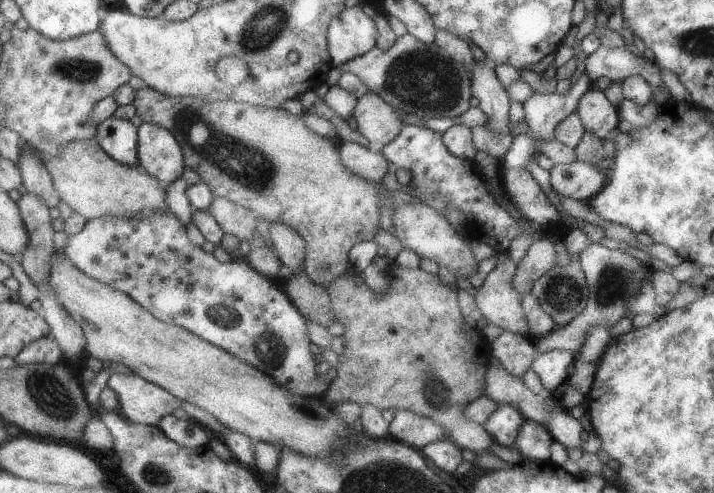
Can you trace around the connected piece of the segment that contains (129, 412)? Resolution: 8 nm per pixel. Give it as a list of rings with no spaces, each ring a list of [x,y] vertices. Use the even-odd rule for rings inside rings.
[[[133,372],[112,374],[108,386],[120,396],[121,414],[134,423],[157,427],[160,420],[185,404],[183,399],[169,392],[169,389]]]

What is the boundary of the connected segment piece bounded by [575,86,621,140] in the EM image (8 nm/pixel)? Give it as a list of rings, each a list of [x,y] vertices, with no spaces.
[[[595,86],[587,89],[579,99],[576,113],[581,119],[584,130],[605,139],[609,130],[620,121],[617,108],[614,108],[602,90]]]

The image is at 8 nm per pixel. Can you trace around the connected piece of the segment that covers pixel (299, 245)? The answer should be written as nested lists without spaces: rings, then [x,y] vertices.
[[[266,223],[274,244],[273,249],[284,262],[288,273],[303,275],[306,272],[306,258],[308,257],[308,244],[305,237],[285,223]]]

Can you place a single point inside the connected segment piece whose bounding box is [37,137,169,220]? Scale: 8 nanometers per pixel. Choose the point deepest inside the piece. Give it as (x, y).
(88, 179)

